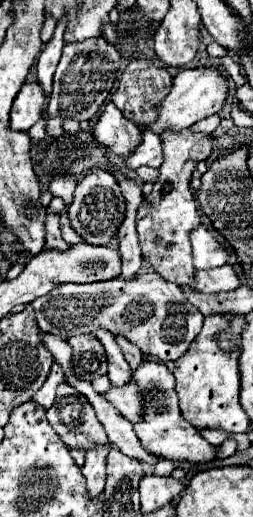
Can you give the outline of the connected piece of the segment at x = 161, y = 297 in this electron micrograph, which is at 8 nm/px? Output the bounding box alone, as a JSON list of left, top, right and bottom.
[32,271,204,361]

